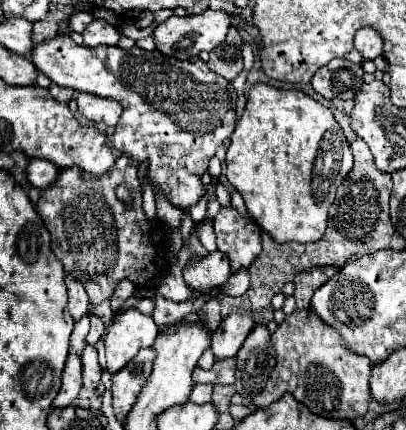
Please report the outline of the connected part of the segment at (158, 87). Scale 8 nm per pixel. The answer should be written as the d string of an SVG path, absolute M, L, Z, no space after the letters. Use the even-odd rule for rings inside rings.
M62 36L36 44L30 60L54 84L120 102L124 112L112 134L114 148L136 162L148 162L148 184L154 192L162 192L170 204L182 210L198 204L204 196L202 174L216 148L232 136L236 126L238 94L232 82L214 74L200 56L176 60L138 46L130 50L120 46L88 48Z

